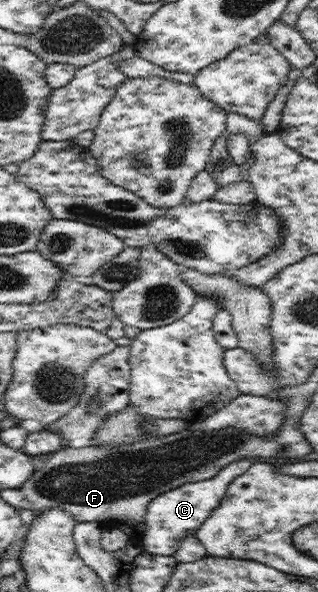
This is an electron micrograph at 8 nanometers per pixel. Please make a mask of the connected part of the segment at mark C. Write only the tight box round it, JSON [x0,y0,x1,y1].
[141,459,253,556]

